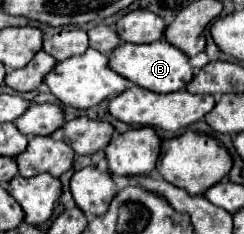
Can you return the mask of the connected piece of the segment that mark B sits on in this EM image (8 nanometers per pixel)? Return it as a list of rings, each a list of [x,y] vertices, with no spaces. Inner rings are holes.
[[[158,40],[152,44],[120,44],[118,48],[112,50],[110,58],[108,58],[108,68],[112,68],[114,72],[118,72],[120,76],[124,76],[126,80],[134,82],[140,88],[148,88],[152,92],[176,92],[176,90],[184,90],[186,84],[192,80],[194,70],[188,62],[188,56],[184,52],[180,52],[178,48],[174,48],[172,44],[168,44],[166,40]]]

